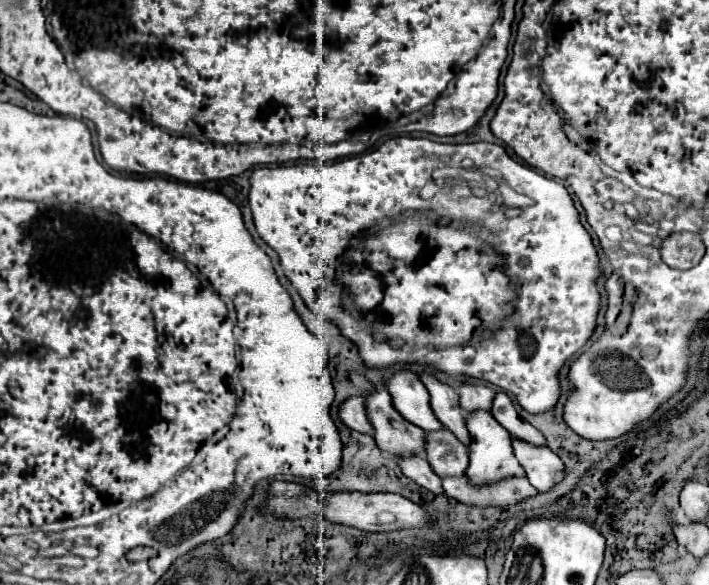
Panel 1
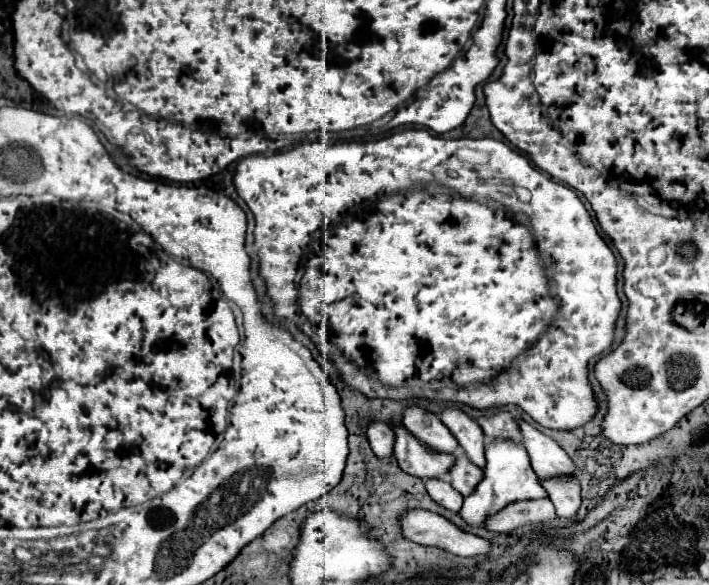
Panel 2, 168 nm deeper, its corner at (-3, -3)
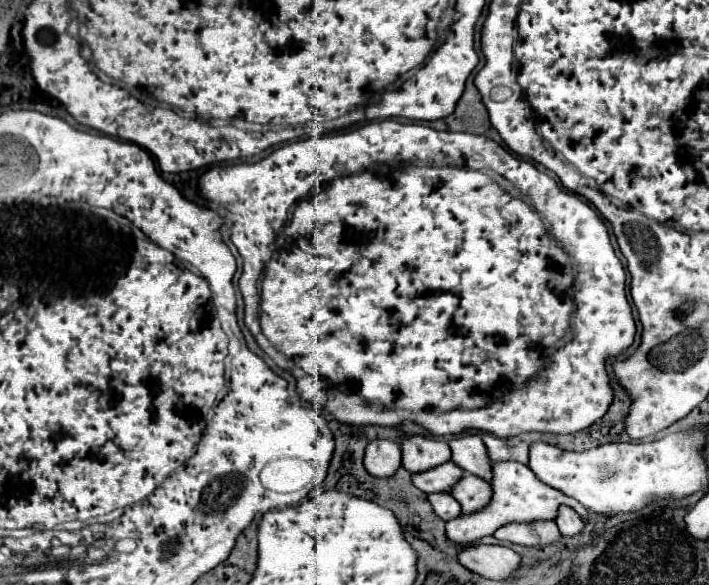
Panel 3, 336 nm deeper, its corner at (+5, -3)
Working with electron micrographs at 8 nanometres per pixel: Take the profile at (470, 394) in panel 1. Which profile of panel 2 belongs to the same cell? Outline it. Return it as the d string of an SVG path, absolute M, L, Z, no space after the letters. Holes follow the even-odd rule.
M499 411L493 415L481 415L477 417L477 423L487 437L511 437L511 439L519 437L519 427L513 421L513 415L507 411Z

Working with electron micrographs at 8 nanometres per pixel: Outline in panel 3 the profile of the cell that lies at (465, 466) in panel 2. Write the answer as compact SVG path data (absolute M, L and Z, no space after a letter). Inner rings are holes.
M465 473L461 481L453 487L451 495L461 503L463 513L477 513L477 509L485 509L485 505L489 505L493 489L487 481L471 473Z

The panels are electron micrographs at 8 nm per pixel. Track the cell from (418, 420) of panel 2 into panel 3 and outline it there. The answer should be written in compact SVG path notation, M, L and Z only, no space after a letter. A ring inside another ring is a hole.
M409 437L401 445L403 449L403 467L409 473L423 473L437 465L443 465L451 459L451 449L447 443L437 443L427 437Z

